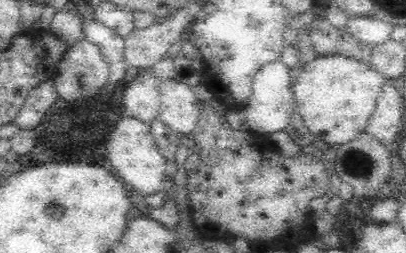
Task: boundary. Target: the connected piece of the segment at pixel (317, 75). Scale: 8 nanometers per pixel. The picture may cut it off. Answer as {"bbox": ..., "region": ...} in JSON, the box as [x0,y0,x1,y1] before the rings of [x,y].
{"bbox":[291,55,386,146],"region":[[[350,55],[314,58],[305,64],[291,85],[291,99],[293,99],[295,114],[301,118],[307,131],[313,134],[315,139],[324,141],[328,146],[347,143],[364,132],[369,115],[375,109],[375,97],[384,81],[386,81],[384,77],[371,67],[371,62],[365,62],[361,58]]]}

